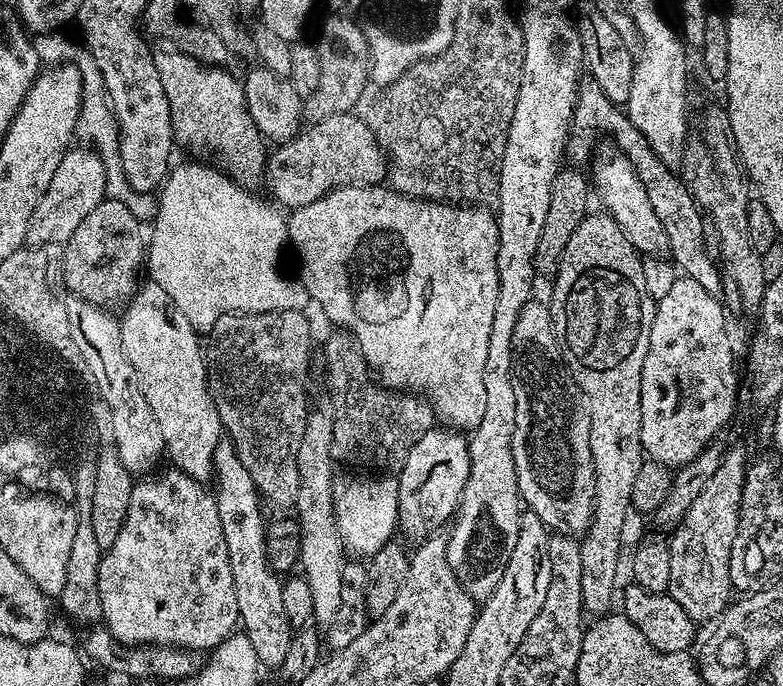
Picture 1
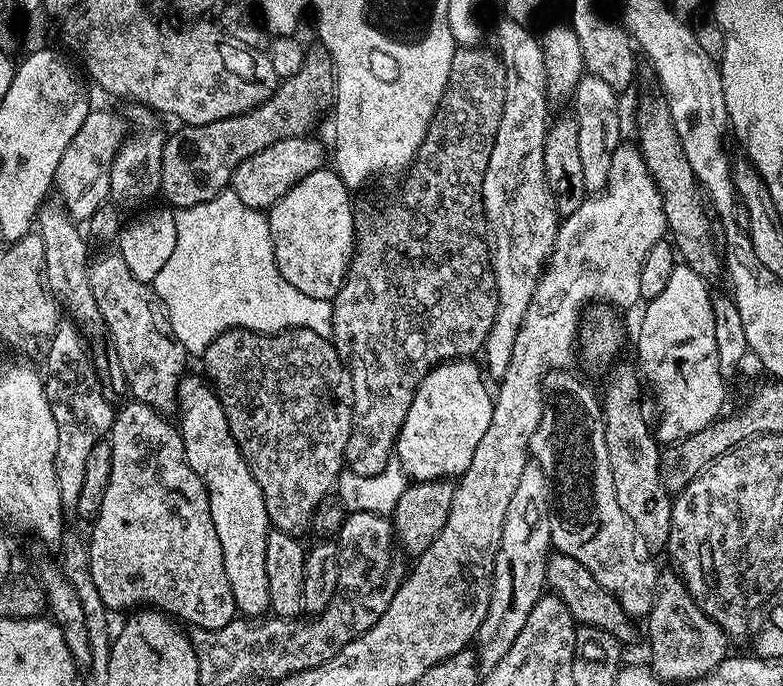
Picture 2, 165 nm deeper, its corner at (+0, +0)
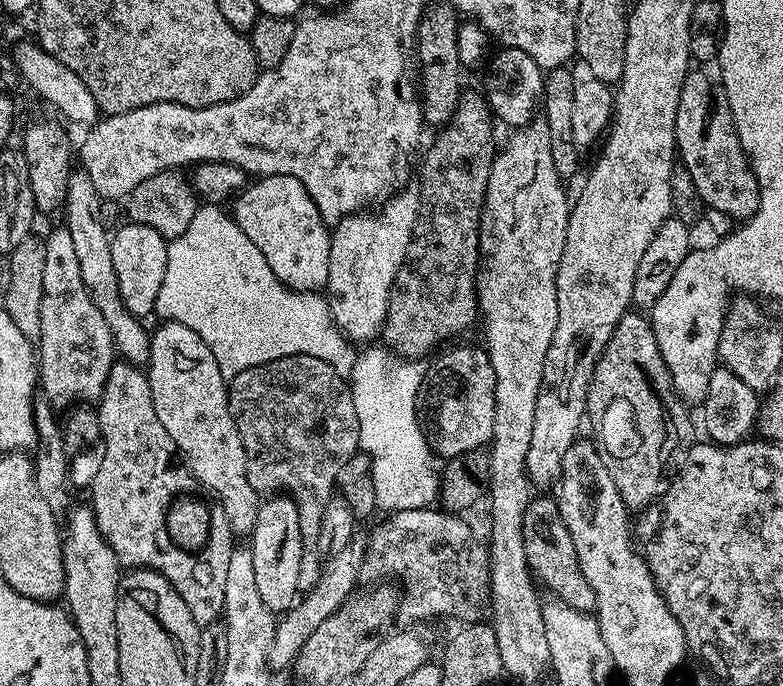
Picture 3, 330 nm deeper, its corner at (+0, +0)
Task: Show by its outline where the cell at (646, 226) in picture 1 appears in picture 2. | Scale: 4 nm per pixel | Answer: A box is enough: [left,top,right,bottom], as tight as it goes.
[574,74,620,194]

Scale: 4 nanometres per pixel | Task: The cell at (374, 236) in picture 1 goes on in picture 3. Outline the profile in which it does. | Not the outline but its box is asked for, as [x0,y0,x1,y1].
[230,176,332,293]

